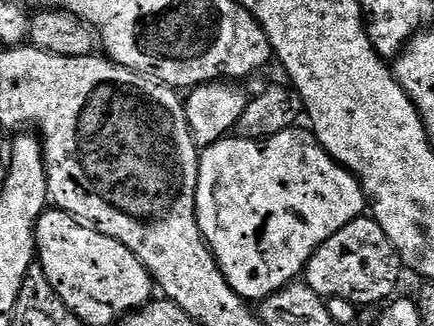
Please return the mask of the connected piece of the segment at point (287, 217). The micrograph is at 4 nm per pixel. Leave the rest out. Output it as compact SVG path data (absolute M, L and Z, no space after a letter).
M295 127L280 135L272 135L267 141L249 141L237 135L223 137L214 145L205 146L198 158L198 190L196 191L198 226L204 235L206 246L213 251L214 258L218 261L224 279L228 279L232 291L236 291L236 295L240 295L248 303L261 303L267 297L278 293L285 285L297 282L303 276L308 259L312 259L315 251L325 241L332 239L332 235L336 235L336 231L340 231L340 227L348 227L348 223L352 223L358 217L363 216L368 209L366 196L362 193L362 186L358 184L354 174L349 173L344 166L333 161L327 155L322 144L314 138L313 132L303 129L302 127Z

